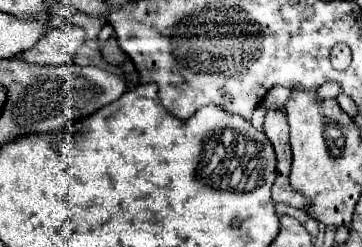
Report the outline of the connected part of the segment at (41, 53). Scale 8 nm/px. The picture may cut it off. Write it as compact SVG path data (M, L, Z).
M62 27L46 33L32 49L18 55L28 63L38 65L66 65L72 61L72 53L86 43L86 31L82 27Z

